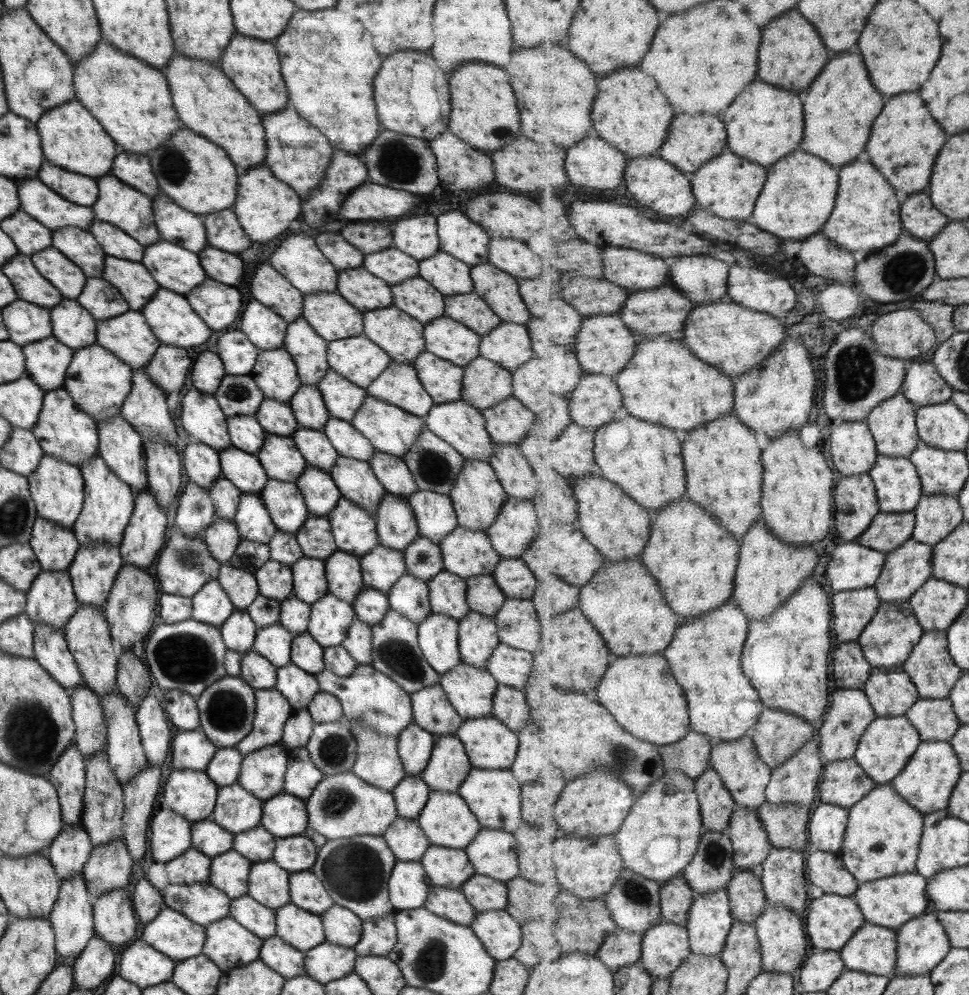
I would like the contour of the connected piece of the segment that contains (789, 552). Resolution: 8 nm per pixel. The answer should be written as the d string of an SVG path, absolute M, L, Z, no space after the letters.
M755 524L753 530L741 542L740 564L736 570L736 585L732 600L744 610L751 620L769 618L811 579L817 566L817 552L809 546L787 543L763 524Z

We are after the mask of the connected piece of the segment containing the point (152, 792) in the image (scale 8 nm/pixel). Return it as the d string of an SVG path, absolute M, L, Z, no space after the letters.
M146 766L122 788L122 839L133 862L143 858L153 802L159 793L159 766Z

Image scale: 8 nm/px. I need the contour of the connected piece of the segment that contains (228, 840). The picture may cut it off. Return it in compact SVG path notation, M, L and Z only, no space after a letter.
M211 819L195 822L191 825L191 849L213 858L232 848L233 834L223 830Z

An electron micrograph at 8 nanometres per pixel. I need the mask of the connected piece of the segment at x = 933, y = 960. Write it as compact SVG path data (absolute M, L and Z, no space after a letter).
M935 912L916 917L897 930L898 961L895 975L911 976L931 974L953 948L948 931L941 925Z

